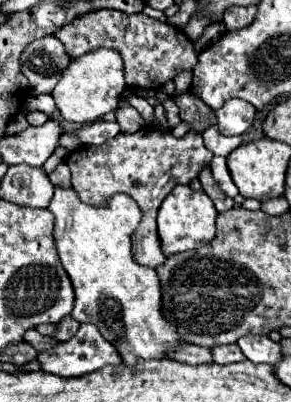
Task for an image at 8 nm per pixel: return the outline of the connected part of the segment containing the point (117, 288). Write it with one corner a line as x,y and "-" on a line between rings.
55,187
49,211
55,217
53,237
57,253
75,289
75,307
71,317
75,317
79,323
97,325
101,335
119,349
125,365
133,365
139,357
163,359
163,351
173,351
177,345
181,345
183,339
175,333
175,329
171,329
171,325
167,325
165,317
161,315
161,285
155,269
139,265
133,259
131,235
143,217
139,205
125,193
115,193
103,205
87,205
79,199
73,187

